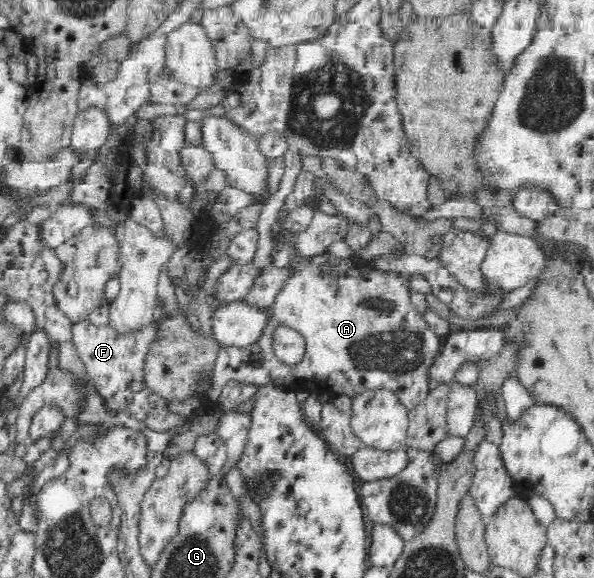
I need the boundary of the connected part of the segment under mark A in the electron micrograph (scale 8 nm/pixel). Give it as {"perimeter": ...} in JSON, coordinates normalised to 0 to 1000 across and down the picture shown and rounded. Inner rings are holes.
{"perimeter":[[[551,434],[530,445],[503,443],[485,457],[495,462],[497,476],[480,490],[480,497],[466,510],[456,559],[446,564],[439,587],[423,600],[372,600],[357,638],[352,673],[345,680],[343,694],[357,702],[364,701],[372,673],[392,656],[419,675],[433,668],[468,668],[495,680],[503,676],[539,680],[556,685],[557,690],[574,682],[594,689],[618,675],[652,673],[668,683],[687,711],[697,709],[714,696],[727,671],[722,635],[739,619],[747,588],[719,564],[714,548],[709,548],[690,521],[689,481],[633,469],[608,448],[576,450],[557,443]],[[620,516],[641,516],[662,522],[662,529],[668,535],[658,545],[633,542],[614,526]],[[480,564],[502,573],[515,595],[510,623],[492,633],[470,625],[460,606],[461,573]]]}

